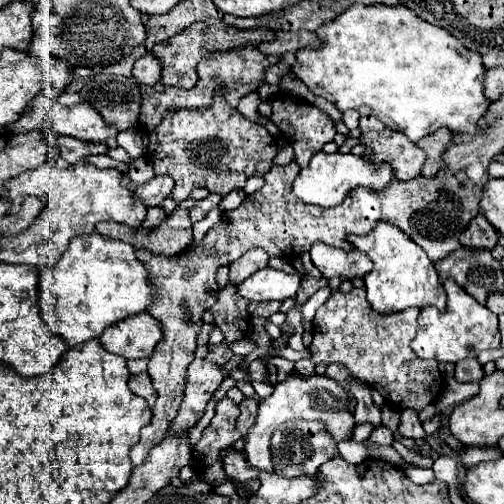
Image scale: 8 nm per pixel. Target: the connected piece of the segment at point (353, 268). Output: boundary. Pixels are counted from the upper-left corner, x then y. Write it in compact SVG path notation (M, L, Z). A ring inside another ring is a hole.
M318 244L310 248L312 264L320 270L322 278L342 278L342 280L354 280L364 278L372 270L372 260L366 254L360 254L358 250L342 250L326 244Z

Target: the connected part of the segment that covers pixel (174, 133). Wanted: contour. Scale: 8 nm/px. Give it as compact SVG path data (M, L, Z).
M216 94L210 108L166 114L148 138L154 174L168 174L176 180L172 190L176 202L186 200L194 188L208 188L220 196L242 190L250 176L264 176L272 168L272 158L276 156L276 144L270 132L246 120L238 110L232 110L222 94Z

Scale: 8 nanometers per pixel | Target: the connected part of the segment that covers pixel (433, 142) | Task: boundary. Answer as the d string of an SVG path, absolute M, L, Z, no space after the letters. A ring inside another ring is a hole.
M444 126L444 128L438 128L432 134L428 134L416 142L416 146L426 152L426 162L420 170L420 174L424 178L432 178L432 174L436 174L436 170L440 170L440 158L444 154L444 150L448 148L450 136L452 136L450 130Z

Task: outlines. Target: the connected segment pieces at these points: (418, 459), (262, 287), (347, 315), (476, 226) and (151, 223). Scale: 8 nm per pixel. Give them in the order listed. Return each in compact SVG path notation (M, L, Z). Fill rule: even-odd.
M394 440L392 442L392 446L394 446L394 450L406 460L406 462L410 462L410 464L416 464L416 466L432 466L432 460L430 458L424 458L424 456L420 456L416 450L412 450L412 448L406 448L402 442L398 442L398 440Z
M262 268L260 272L252 274L238 286L238 294L246 300L252 302L262 302L262 300L286 300L294 296L300 288L300 278L286 274L276 268Z
M354 288L348 294L334 292L326 304L318 308L312 322L312 362L314 366L340 362L354 378L374 386L380 392L390 392L382 394L388 404L402 410L422 410L436 402L442 392L444 378L436 360L420 360L416 354L412 354L410 342L416 336L418 314L420 310L402 310L380 316L368 306L364 288Z
M478 214L468 228L464 230L464 234L460 234L460 244L466 248L486 248L488 250L488 222L484 220L482 214Z
M148 208L148 214L146 214L144 222L142 222L142 228L146 228L146 230L156 228L156 226L160 226L166 218L168 218L168 214L164 212L164 208Z

